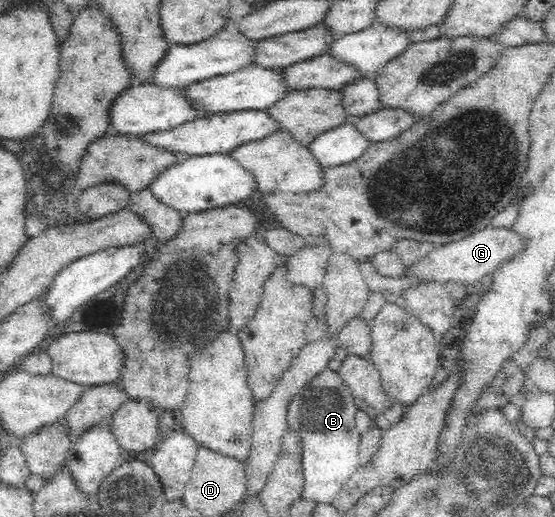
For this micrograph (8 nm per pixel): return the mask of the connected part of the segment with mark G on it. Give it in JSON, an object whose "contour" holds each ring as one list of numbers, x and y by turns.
{"contour":[[488,226,458,241,434,248,425,258,422,258,413,268,405,269,402,277,408,275,423,277,432,281,457,281,465,286,479,284,484,275,493,275,495,271,514,256,525,250,527,237,516,233,511,227]]}

